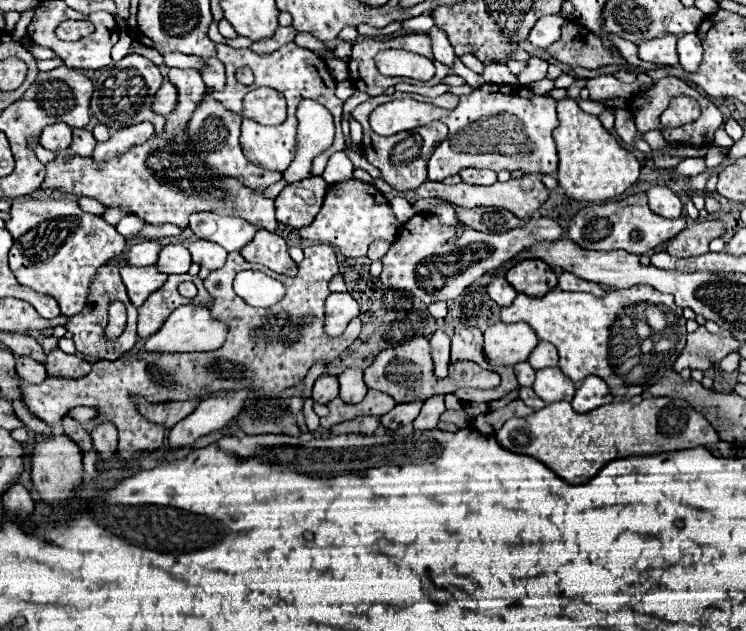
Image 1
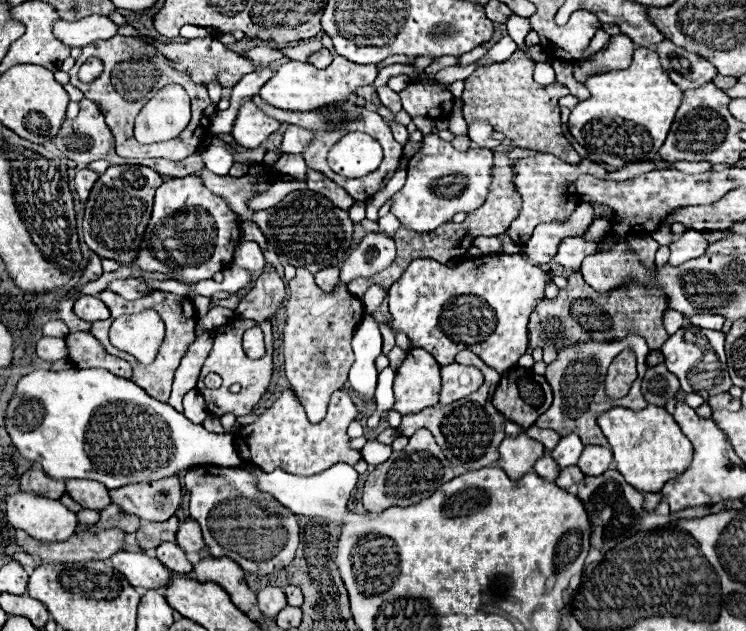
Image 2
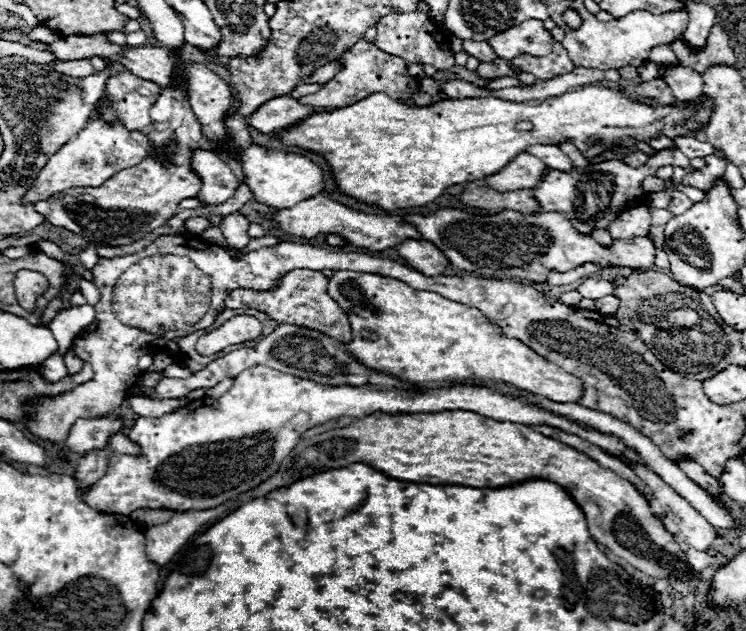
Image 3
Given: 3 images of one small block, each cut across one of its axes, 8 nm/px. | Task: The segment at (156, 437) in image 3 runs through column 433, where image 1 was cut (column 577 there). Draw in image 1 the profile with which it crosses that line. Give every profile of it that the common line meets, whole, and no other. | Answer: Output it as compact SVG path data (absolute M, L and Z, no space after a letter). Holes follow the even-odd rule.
M588 376L580 388L576 388L576 396L572 400L572 408L576 412L588 412L598 408L600 404L610 404L614 396L610 394L606 382L598 376Z

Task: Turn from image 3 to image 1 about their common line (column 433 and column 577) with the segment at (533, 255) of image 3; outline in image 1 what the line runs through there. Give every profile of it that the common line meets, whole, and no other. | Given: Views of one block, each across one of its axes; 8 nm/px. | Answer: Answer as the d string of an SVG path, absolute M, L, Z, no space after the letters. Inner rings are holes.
M638 192L620 202L588 206L580 210L570 220L568 238L586 250L626 250L632 254L644 254L656 246L662 246L664 242L668 242L672 236L676 236L684 228L686 228L686 216L680 216L676 220L660 218L654 212L650 212L646 194Z

